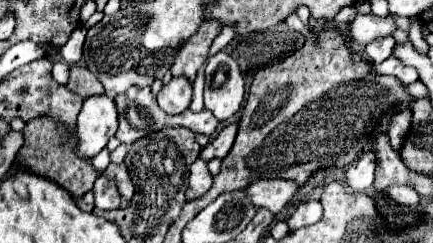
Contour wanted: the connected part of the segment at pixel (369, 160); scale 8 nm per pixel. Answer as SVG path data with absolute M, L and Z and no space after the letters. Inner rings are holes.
M365 152L357 162L353 162L345 172L345 184L353 192L365 192L373 182L375 172L375 154Z

